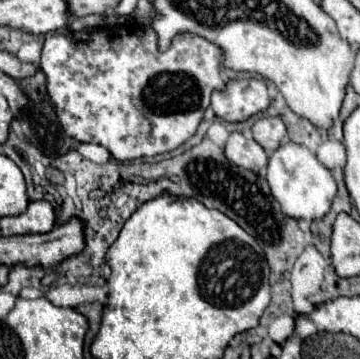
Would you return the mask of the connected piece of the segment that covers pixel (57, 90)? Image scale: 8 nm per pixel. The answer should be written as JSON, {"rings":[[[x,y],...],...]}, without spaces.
{"rings":[[[133,21],[91,31],[47,35],[41,53],[47,93],[63,131],[81,143],[103,145],[117,161],[153,157],[157,153],[173,151],[189,141],[209,107],[211,91],[225,87],[225,81],[219,77],[219,65],[219,47],[213,43],[207,43],[197,35],[179,35],[179,39],[175,39],[171,47],[161,53],[157,49],[155,33]]]}

